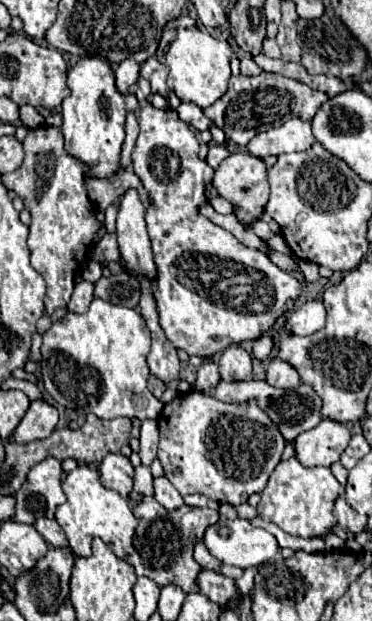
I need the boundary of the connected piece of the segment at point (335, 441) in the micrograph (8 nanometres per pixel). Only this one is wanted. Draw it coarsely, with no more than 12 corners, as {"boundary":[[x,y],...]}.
{"boundary":[[322,419],[296,437],[304,467],[330,467],[350,443],[346,425]]}

